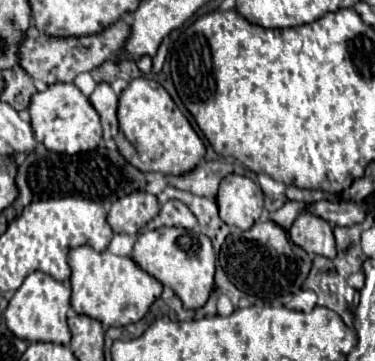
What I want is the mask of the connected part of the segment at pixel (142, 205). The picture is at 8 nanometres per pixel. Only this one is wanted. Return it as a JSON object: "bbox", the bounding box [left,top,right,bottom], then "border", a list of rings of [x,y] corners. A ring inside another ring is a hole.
{"bbox":[108,192,160,236],"border":[[[134,192],[116,200],[108,212],[108,224],[114,232],[134,236],[160,212],[156,196],[146,192]]]}

